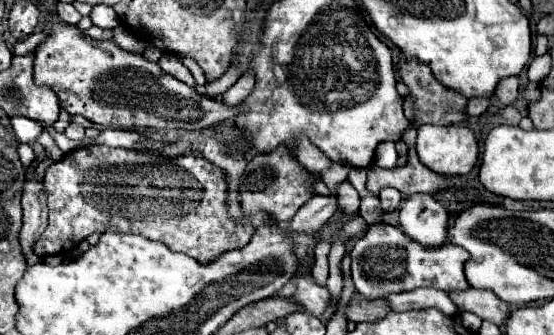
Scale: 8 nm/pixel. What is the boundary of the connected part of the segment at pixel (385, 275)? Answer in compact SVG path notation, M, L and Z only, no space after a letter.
M369 227L351 251L351 277L355 289L365 299L387 299L391 293L403 293L417 287L435 287L441 291L463 291L469 287L463 275L463 263L469 253L463 247L443 245L437 249L421 247L403 235L397 227Z

